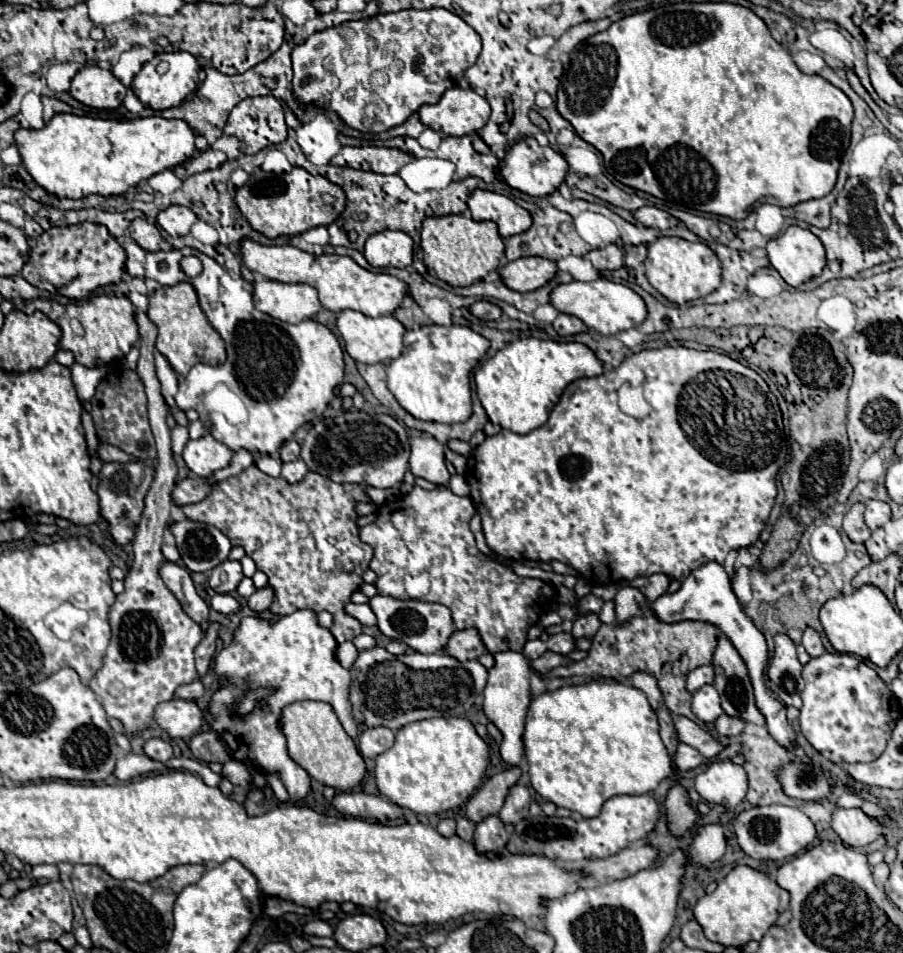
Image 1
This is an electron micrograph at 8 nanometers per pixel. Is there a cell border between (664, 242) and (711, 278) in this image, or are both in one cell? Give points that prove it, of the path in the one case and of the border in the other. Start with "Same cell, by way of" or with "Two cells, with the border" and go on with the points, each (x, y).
Same cell, by way of (689, 262)

